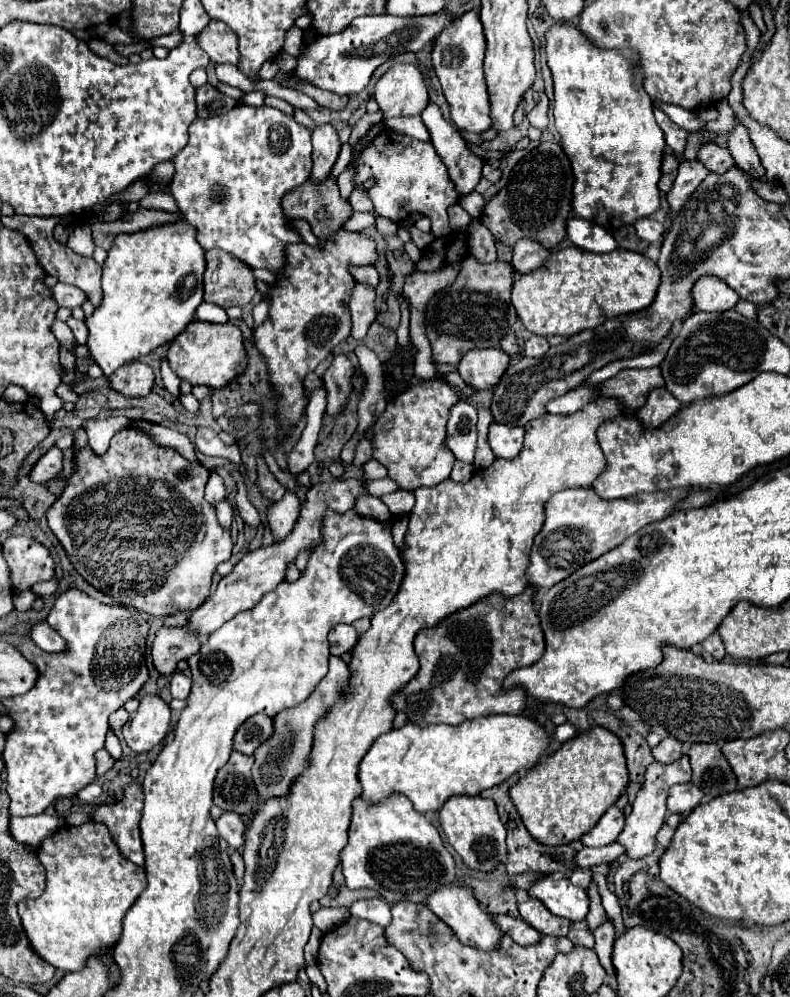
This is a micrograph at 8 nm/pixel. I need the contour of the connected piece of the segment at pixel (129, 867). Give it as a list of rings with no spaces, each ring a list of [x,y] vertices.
[[[87,821],[79,827],[69,827],[69,825],[61,827],[55,835],[47,837],[39,845],[37,857],[47,871],[47,883],[41,897],[19,903],[19,915],[25,933],[35,953],[45,961],[49,961],[55,969],[61,969],[65,973],[79,971],[87,965],[89,957],[105,953],[109,947],[113,947],[119,941],[121,921],[127,909],[137,901],[141,891],[147,887],[145,869],[125,861],[121,853],[117,853],[109,829],[97,821]]]

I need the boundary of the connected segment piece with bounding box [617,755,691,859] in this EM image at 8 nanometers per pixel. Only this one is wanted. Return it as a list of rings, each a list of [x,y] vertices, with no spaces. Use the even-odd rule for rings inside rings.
[[[683,755],[677,763],[671,763],[671,765],[663,765],[663,763],[647,765],[645,781],[643,781],[641,789],[637,791],[637,797],[635,797],[635,801],[631,805],[633,811],[627,817],[623,833],[617,837],[617,841],[625,847],[627,857],[641,859],[641,857],[649,855],[655,849],[655,835],[663,827],[665,815],[667,815],[667,795],[669,795],[669,789],[675,783],[685,783],[689,779],[691,779],[691,769],[689,769],[689,757],[687,755]],[[653,765],[655,765],[655,779],[653,779]]]

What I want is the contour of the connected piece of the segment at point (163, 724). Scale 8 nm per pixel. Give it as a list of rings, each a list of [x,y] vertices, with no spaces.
[[[145,695],[133,719],[123,725],[123,737],[131,751],[147,753],[163,741],[169,731],[171,709],[159,695]]]

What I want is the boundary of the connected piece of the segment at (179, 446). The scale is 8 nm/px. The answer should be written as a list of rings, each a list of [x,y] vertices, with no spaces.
[[[135,421],[133,427],[139,427],[143,431],[147,431],[159,445],[167,445],[177,449],[189,463],[197,463],[197,455],[195,455],[195,445],[189,441],[187,435],[179,433],[177,427],[163,427],[163,425],[151,425],[147,421]]]

